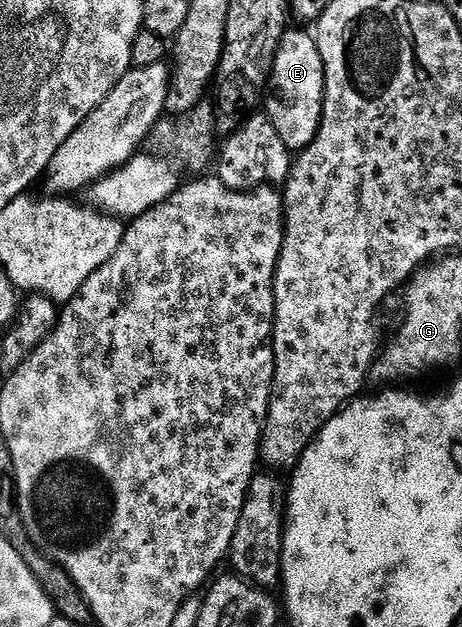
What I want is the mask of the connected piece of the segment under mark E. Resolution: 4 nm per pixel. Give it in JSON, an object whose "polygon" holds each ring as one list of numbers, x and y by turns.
{"polygon":[[285,30,271,56,271,67,272,100,266,111,289,152,299,153,314,141,324,116,324,62,315,34,311,30]]}

